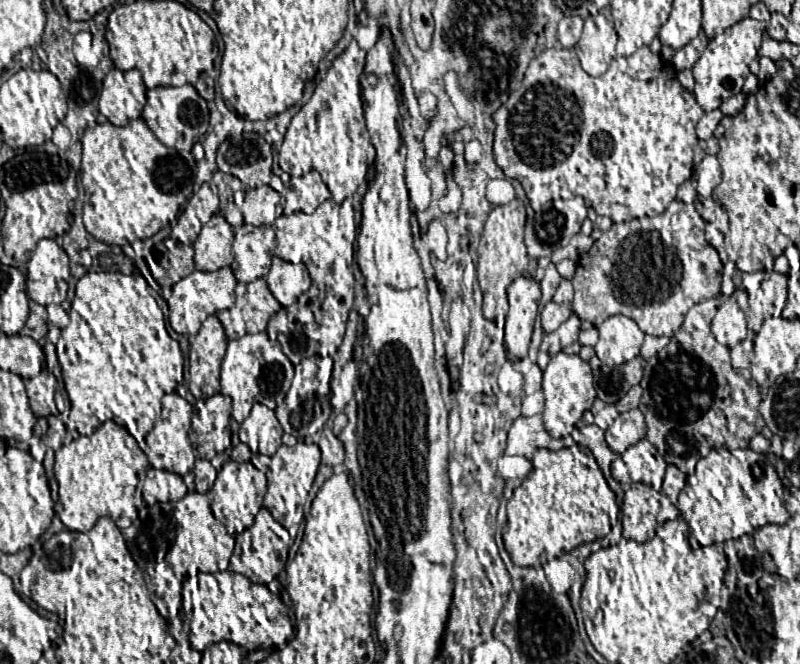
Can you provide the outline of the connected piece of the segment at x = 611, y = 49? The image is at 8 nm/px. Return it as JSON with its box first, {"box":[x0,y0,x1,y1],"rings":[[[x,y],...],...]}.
{"box":[575,14,617,76],"rings":[[[603,14],[589,16],[585,20],[581,40],[577,42],[579,48],[575,46],[575,50],[583,70],[589,76],[601,76],[607,72],[609,62],[615,56],[615,42],[617,42],[615,28]]]}

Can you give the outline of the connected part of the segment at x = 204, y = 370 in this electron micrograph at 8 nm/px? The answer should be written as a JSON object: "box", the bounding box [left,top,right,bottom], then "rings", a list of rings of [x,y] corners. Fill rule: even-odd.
{"box":[189,316,225,400],"rings":[[[209,316],[191,342],[189,352],[189,390],[197,400],[219,394],[219,370],[225,350],[225,330],[217,316]]]}

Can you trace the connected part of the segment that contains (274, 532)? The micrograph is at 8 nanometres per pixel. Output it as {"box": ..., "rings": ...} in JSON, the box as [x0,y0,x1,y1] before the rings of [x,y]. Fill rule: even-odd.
{"box":[229,508,293,584],"rings":[[[261,508],[255,516],[255,522],[243,530],[243,534],[235,537],[235,552],[231,556],[229,570],[247,576],[255,584],[269,584],[288,561],[288,553],[293,539],[287,529],[273,520],[267,508]]]}

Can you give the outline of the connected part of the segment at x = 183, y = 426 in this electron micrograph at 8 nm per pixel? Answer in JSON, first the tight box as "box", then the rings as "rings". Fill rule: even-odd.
{"box":[145,394,195,476],"rings":[[[165,394],[163,396],[163,412],[161,412],[161,422],[159,426],[153,428],[153,432],[147,434],[145,438],[145,454],[151,462],[153,468],[163,468],[163,470],[171,470],[179,476],[185,476],[193,470],[195,466],[195,452],[191,448],[189,442],[189,428],[191,428],[191,414],[193,414],[193,406],[181,398],[179,394]]]}

